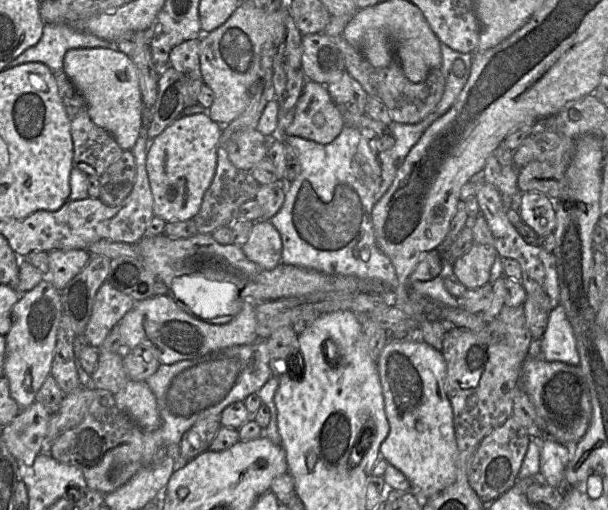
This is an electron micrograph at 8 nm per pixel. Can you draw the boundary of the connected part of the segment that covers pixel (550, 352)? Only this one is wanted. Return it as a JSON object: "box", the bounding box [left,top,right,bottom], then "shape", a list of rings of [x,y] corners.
{"box":[540,305,580,365],"shape":[[[558,305],[549,312],[548,323],[540,339],[540,357],[546,361],[560,361],[579,365],[580,358],[576,340],[565,309]]]}

